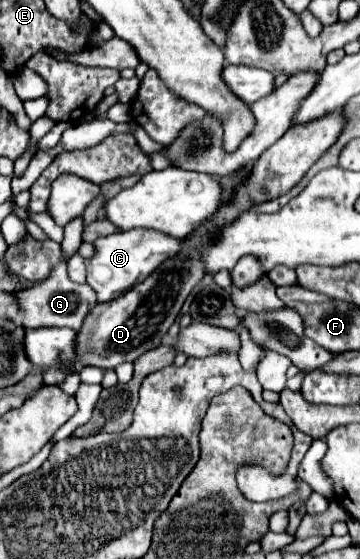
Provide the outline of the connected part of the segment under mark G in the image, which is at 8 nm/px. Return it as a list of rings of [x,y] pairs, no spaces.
[[[61,263],[59,267],[55,267],[55,271],[49,275],[47,281],[17,293],[17,301],[21,303],[21,307],[25,311],[23,325],[27,329],[69,327],[73,331],[79,331],[83,327],[83,321],[89,315],[89,311],[97,305],[97,295],[95,295],[95,291],[91,291],[91,287],[87,287],[87,283],[69,281],[65,263]]]

